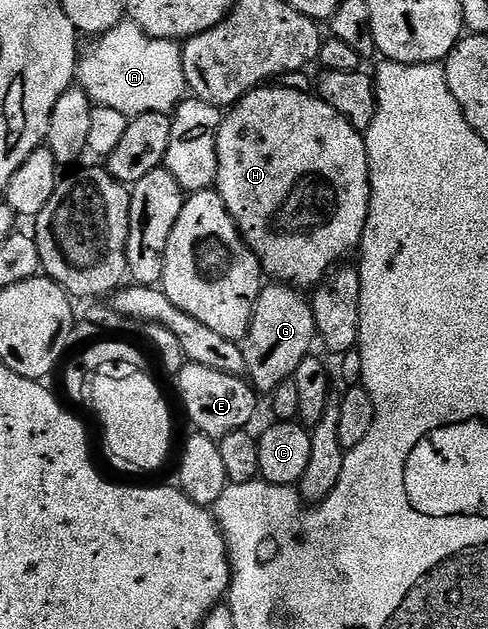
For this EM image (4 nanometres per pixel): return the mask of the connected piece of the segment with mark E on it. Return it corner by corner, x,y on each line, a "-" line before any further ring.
187,362
176,373
178,396
182,399
182,408
186,416
195,425
197,431
206,436
221,438
229,432
241,432
254,416
258,408
259,393
249,379
232,374
223,374
221,370
211,370
209,366
200,366

